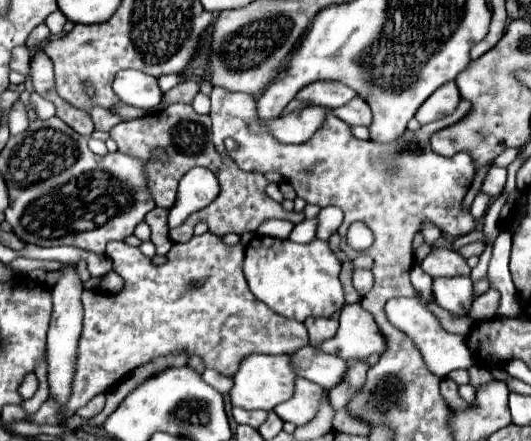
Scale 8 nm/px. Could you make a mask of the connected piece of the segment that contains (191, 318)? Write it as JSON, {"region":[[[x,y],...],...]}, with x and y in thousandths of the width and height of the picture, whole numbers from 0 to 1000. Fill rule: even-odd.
{"region":[[[386,526],[348,553],[326,553],[307,603],[288,603],[262,560],[239,558],[235,549],[205,549],[198,576],[213,590],[213,612],[235,635],[232,658],[220,667],[156,662],[160,721],[134,902],[115,934],[92,898],[62,943],[66,961],[122,957],[171,902],[202,889],[258,830],[299,807],[375,807],[386,834],[439,853],[458,807],[480,798],[552,803],[559,789],[582,780],[574,735],[533,721],[484,676],[476,680],[454,612],[461,580],[458,553],[427,558],[416,535]]]}

